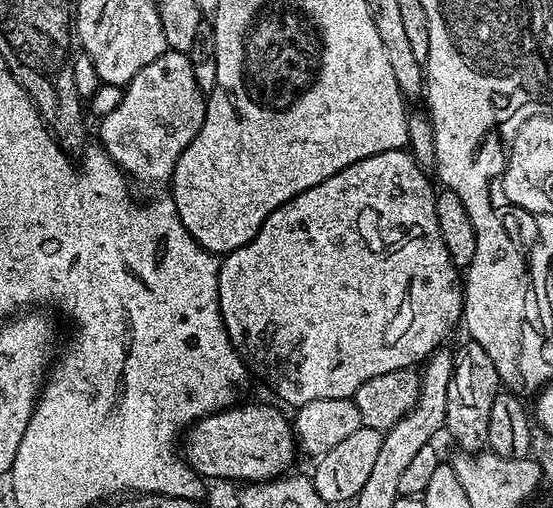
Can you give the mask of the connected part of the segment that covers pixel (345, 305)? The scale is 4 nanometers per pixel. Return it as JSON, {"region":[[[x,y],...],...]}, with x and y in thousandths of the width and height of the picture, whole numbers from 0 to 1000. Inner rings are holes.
{"region":[[[718,291],[716,295],[694,295],[694,303],[673,303],[673,311],[658,311],[651,319],[637,319],[637,327],[622,327],[622,335],[615,335],[608,343],[600,343],[600,350],[593,350],[586,358],[579,358],[571,366],[564,366],[557,374],[550,374],[542,382],[535,382],[535,390],[528,390],[521,398],[514,398],[514,406],[506,406],[492,421],[485,421],[485,429],[470,445],[467,459],[445,478],[427,492],[407,498],[400,506],[394,522],[394,616],[401,620],[401,640],[416,667],[416,679],[423,691],[438,703],[439,717],[454,734],[459,732],[474,748],[488,754],[488,764],[495,772],[503,772],[503,780],[512,787],[508,793],[532,795],[530,799],[544,799],[557,791],[571,791],[571,783],[622,783],[624,787],[638,783],[644,768],[651,768],[651,760],[658,760],[658,752],[665,752],[665,744],[680,744],[685,736],[702,736],[709,728],[723,728],[725,724],[749,724],[761,719],[772,701],[783,693],[794,691],[801,683],[799,677],[814,661],[814,652],[821,644],[830,644],[835,630],[835,593],[839,589],[839,551],[832,541],[832,531],[817,514],[810,500],[810,488],[803,484],[803,472],[796,469],[796,441],[788,437],[788,370],[778,364],[778,354],[769,346],[765,325],[758,323],[740,297]]]}

